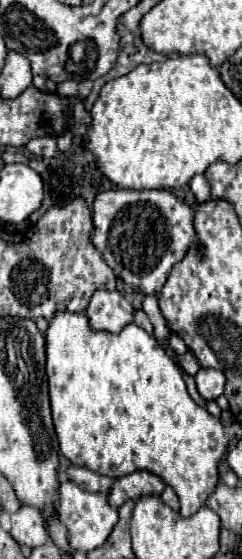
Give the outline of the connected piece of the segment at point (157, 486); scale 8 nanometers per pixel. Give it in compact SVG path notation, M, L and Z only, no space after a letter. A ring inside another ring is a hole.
M135 471L131 475L119 477L109 491L109 505L119 507L127 499L139 499L141 495L161 495L165 491L161 477L149 471Z

